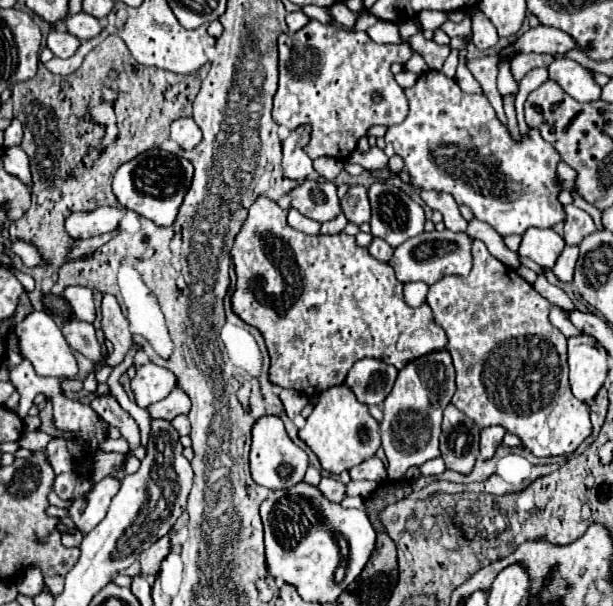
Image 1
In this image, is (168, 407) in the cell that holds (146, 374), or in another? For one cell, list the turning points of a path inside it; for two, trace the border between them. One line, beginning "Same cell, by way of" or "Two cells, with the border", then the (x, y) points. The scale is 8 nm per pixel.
Two cells, with the border (148, 410), (149, 406), (156, 404), (157, 402), (159, 402), (159, 400), (163, 400), (163, 398), (166, 398), (173, 391), (173, 388), (178, 385)

